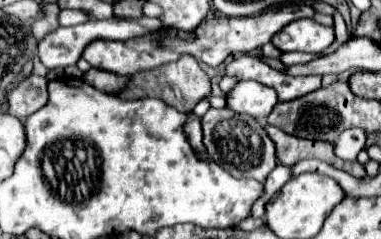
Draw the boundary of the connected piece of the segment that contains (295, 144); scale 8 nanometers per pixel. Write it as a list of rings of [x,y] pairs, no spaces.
[[[267,125],[267,133],[271,137],[271,141],[277,147],[277,159],[281,165],[295,165],[301,159],[309,159],[309,157],[317,157],[321,161],[327,161],[329,165],[343,169],[355,177],[365,177],[365,167],[359,161],[343,161],[335,155],[333,151],[333,143],[325,143],[325,141],[307,141],[307,139],[299,139],[293,135],[283,133],[277,127]]]

